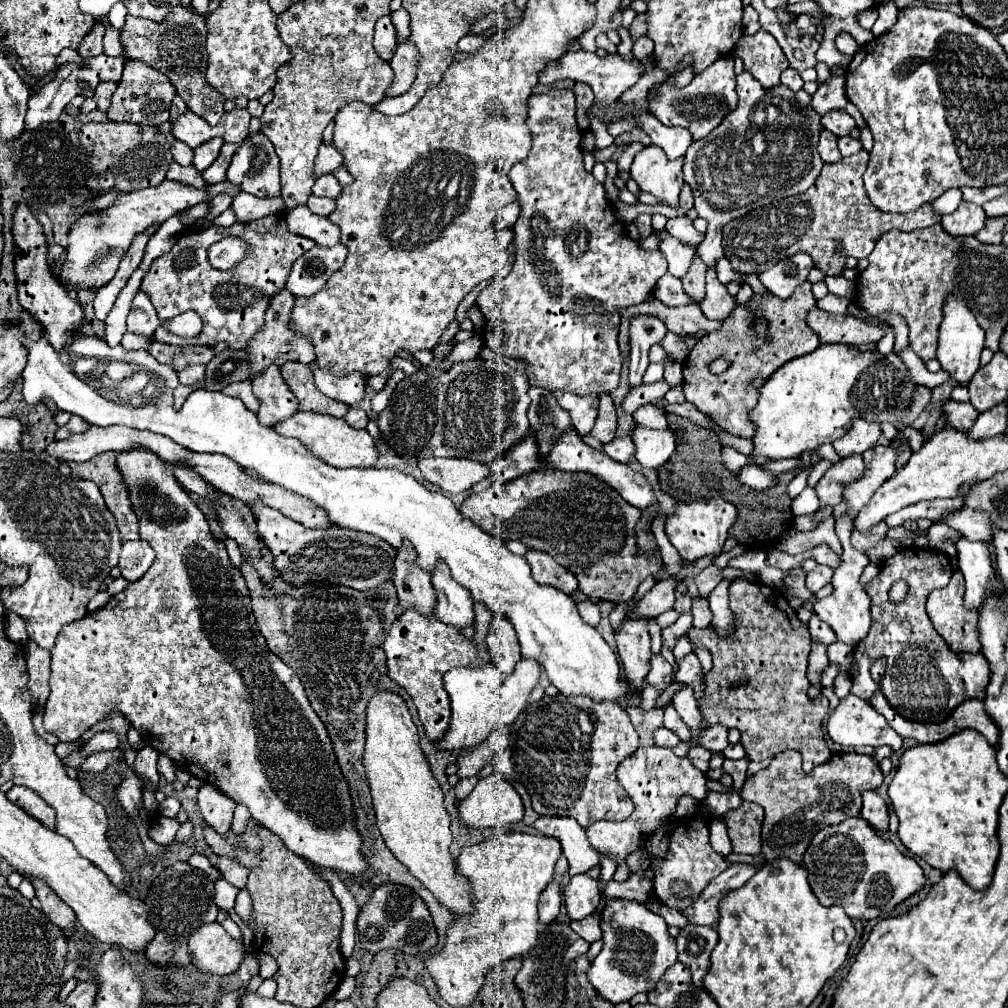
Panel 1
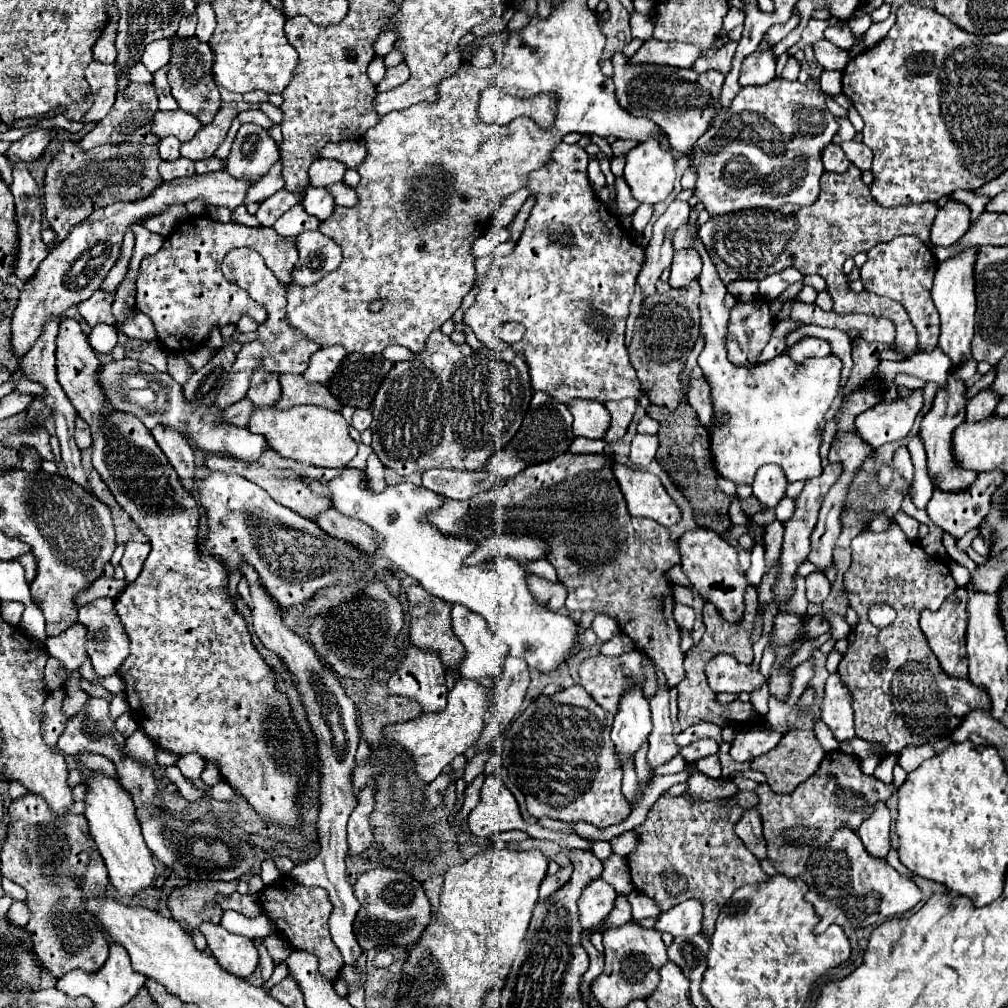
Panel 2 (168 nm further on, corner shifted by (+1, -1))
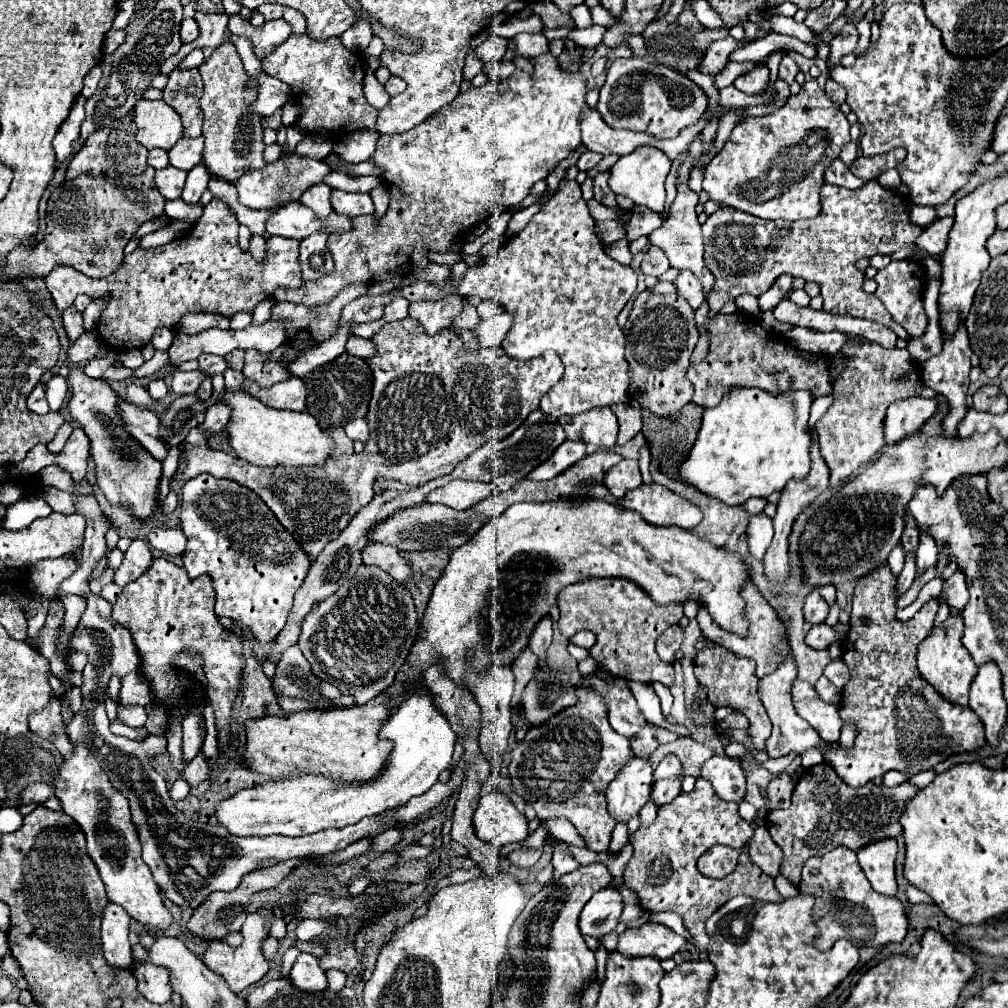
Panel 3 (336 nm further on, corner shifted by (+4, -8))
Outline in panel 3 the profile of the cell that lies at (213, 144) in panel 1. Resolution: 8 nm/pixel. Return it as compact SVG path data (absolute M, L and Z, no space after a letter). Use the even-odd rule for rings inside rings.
M182 138L172 150L168 150L168 160L174 168L192 170L196 164L202 162L204 138Z

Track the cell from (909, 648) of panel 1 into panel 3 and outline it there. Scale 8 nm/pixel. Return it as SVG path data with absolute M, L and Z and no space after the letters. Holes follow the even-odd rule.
M882 566L874 570L872 574L864 576L858 580L854 598L852 598L852 626L850 632L844 638L844 662L850 668L850 682L842 690L842 704L840 704L840 718L842 724L854 722L856 726L856 738L854 738L854 748L850 752L844 752L844 748L836 748L836 752L822 752L824 760L836 768L836 774L846 782L852 784L852 788L860 788L866 782L882 776L888 770L900 770L908 776L916 776L918 772L934 768L938 762L944 762L946 756L950 754L960 754L960 752L974 752L980 750L986 740L984 740L984 726L972 710L966 706L954 706L940 698L936 690L924 682L918 674L916 668L916 652L920 640L930 634L934 616L938 612L938 600L930 600L924 604L916 616L908 622L898 622L896 620L896 598L892 596L894 592L896 578L892 576L888 566Z

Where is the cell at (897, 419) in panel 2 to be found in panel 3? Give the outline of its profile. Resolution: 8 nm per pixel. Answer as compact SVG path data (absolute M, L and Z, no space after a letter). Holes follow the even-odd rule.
M904 398L892 402L884 420L886 444L894 444L906 434L916 432L922 424L926 424L926 420L936 416L936 412L938 400L934 398Z

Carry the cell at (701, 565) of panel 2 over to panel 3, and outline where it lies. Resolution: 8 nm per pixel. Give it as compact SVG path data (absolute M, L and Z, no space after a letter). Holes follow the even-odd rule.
M746 584L744 586L744 600L746 600L746 618L750 622L750 636L748 638L740 638L740 636L734 636L730 632L724 632L720 626L714 624L714 620L710 618L710 614L706 612L706 608L700 608L698 610L698 626L702 630L702 634L714 642L714 644L720 644L724 646L726 650L734 652L736 656L746 656L750 660L756 662L756 676L762 678L764 674L772 672L772 668L776 668L776 664L780 664L780 652L784 652L784 644L788 644L788 636L786 636L786 630L780 622L780 618L776 616L774 608L766 602L766 598L758 592L758 588L754 584Z

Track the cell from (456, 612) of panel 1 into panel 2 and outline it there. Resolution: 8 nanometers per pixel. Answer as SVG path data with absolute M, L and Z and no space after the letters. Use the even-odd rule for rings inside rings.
M453 605L451 627L467 651L461 665L461 677L479 679L489 675L493 681L497 681L509 649L503 645L503 641L499 641L499 637L495 637L495 633L487 629L487 621L469 609L463 609L463 605Z

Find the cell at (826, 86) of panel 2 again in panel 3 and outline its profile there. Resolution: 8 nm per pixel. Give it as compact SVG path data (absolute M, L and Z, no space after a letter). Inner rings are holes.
M848 22L848 24L840 30L840 34L830 42L830 60L828 60L828 64L830 64L830 66L832 66L832 64L838 64L844 54L854 52L856 42L858 42L856 24L854 24L854 22Z

